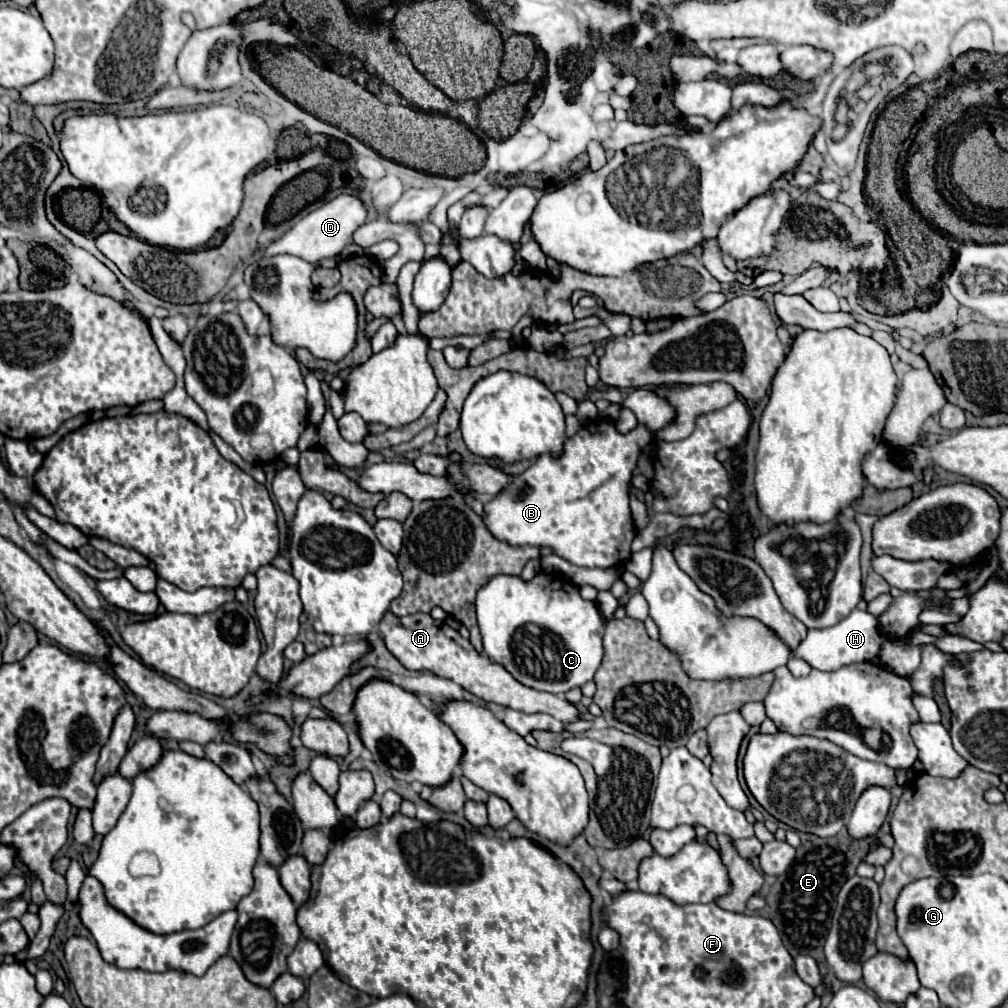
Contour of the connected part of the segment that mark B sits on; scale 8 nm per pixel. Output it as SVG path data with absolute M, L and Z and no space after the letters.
M715 381L709 385L661 385L655 389L659 397L669 397L669 405L677 409L677 417L673 417L673 425L665 425L661 433L649 433L645 425L637 423L635 429L629 433L617 433L615 423L609 419L595 419L589 425L583 425L573 437L563 443L563 451L559 457L545 453L537 459L533 467L525 473L511 479L511 483L495 497L493 501L485 503L485 525L493 533L493 537L507 541L509 545L523 547L523 545L539 545L539 547L553 547L555 555L567 559L573 565L581 567L611 567L623 565L629 559L629 545L637 533L631 509L629 509L629 481L637 467L641 449L647 447L651 441L679 441L693 433L693 421L701 417L701 413L711 413L717 409L727 407L737 399L737 391L723 381Z

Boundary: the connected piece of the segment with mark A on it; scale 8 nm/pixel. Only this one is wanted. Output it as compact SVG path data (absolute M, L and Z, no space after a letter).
M391 611L385 613L385 617L379 623L379 633L387 645L387 649L403 663L403 667L413 671L431 671L439 677L451 679L475 697L483 701L493 701L503 707L519 709L525 713L549 713L557 717L563 723L571 723L573 719L579 719L579 711L567 701L553 693L543 693L537 689L529 689L521 685L517 679L513 679L501 665L489 661L489 657L483 657L475 651L475 647L463 639L455 629L451 629L445 621L435 621L427 613L415 613L407 617L397 617Z

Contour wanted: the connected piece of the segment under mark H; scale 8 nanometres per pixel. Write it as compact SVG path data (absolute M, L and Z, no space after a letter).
M855 609L855 611L851 611L851 615L847 619L843 619L835 627L809 629L807 637L801 641L801 645L797 645L797 649L793 649L793 657L803 659L805 663L809 663L813 669L819 669L819 671L837 671L845 665L871 661L879 653L883 641L887 641L887 637L879 631L877 617L873 617L867 611Z

